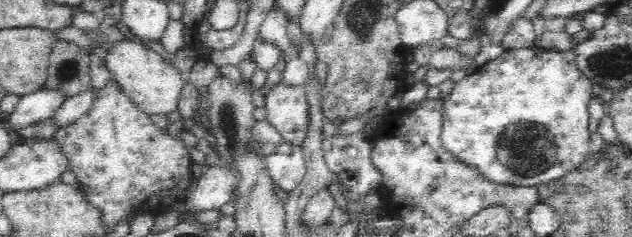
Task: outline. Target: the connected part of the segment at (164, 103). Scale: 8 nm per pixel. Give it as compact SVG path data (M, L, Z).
M126 40L114 48L108 56L108 69L119 81L123 92L131 99L138 112L146 116L170 116L178 110L182 90L186 86L185 75L180 69L166 64L164 58L148 50L144 45Z

